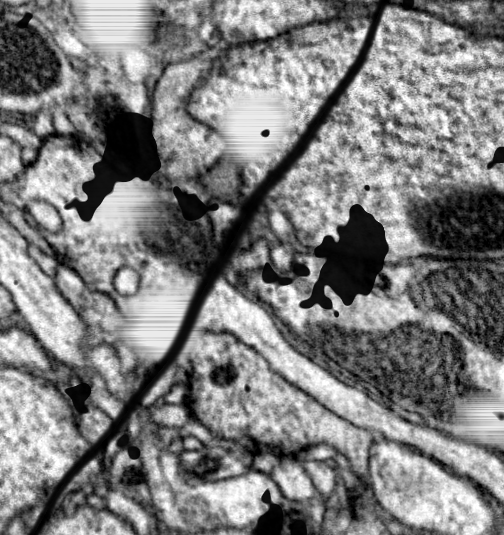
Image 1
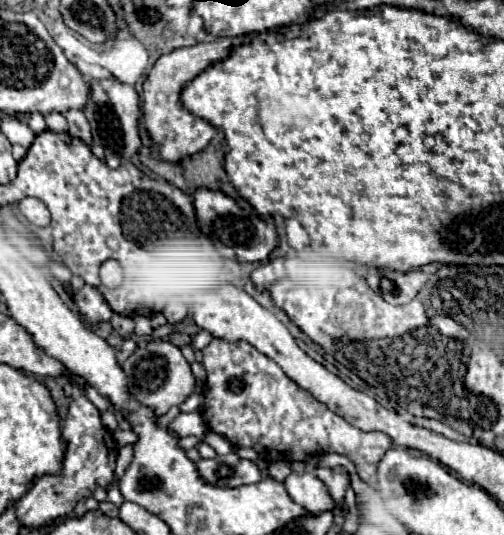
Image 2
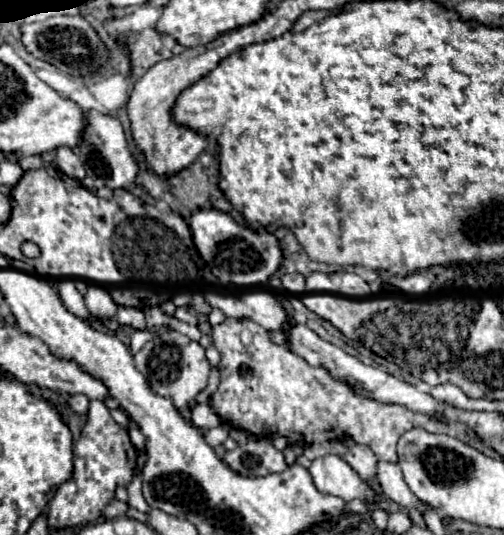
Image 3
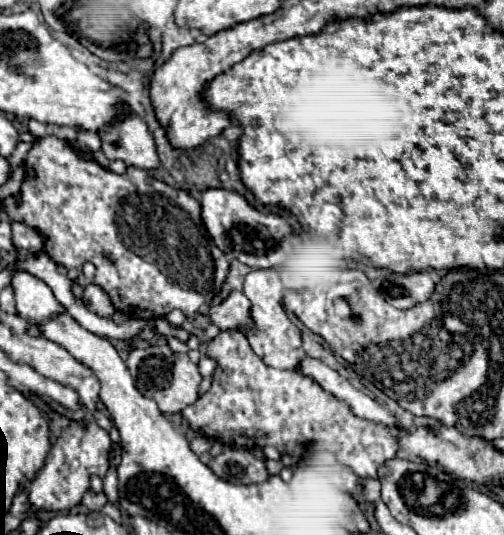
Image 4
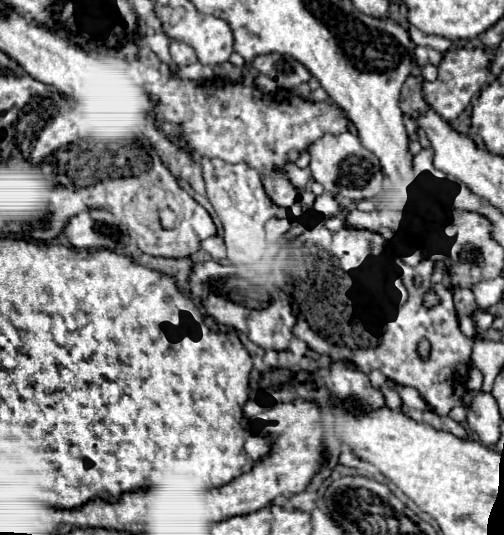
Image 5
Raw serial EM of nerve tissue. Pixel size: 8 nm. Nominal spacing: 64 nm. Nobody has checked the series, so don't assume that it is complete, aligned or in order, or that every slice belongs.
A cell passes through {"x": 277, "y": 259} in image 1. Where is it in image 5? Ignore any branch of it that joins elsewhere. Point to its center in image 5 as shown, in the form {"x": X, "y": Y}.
{"x": 214, "y": 245}

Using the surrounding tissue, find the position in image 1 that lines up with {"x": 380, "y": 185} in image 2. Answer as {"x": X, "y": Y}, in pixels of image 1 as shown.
{"x": 367, "y": 177}

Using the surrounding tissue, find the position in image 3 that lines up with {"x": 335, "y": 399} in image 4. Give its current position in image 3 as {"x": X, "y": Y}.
{"x": 348, "y": 379}

